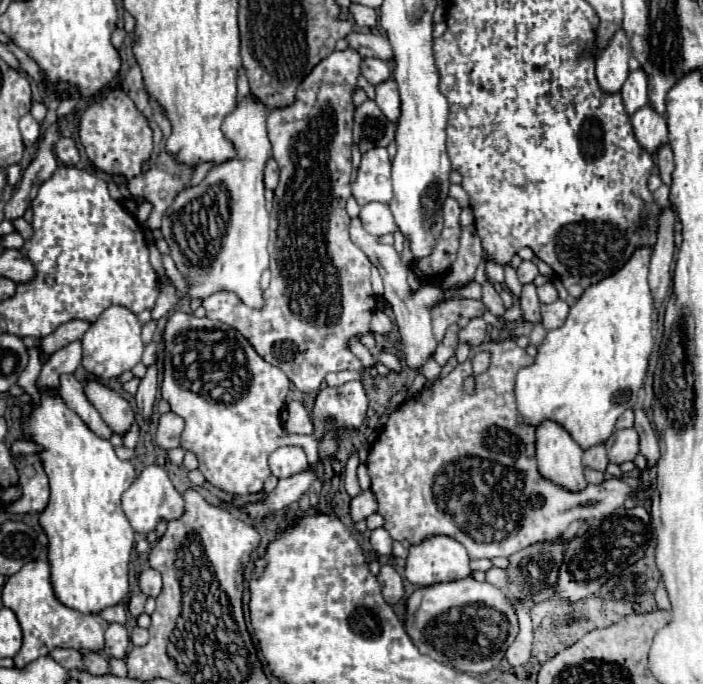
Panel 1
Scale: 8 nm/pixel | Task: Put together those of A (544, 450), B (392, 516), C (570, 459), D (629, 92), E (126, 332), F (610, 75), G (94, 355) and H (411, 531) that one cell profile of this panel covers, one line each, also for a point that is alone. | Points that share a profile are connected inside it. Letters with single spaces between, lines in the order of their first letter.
A C
B H
D
E G
F

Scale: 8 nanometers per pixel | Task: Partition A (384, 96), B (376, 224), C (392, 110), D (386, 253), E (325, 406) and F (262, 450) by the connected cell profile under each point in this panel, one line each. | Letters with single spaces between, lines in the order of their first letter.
A C
B
D
E
F

